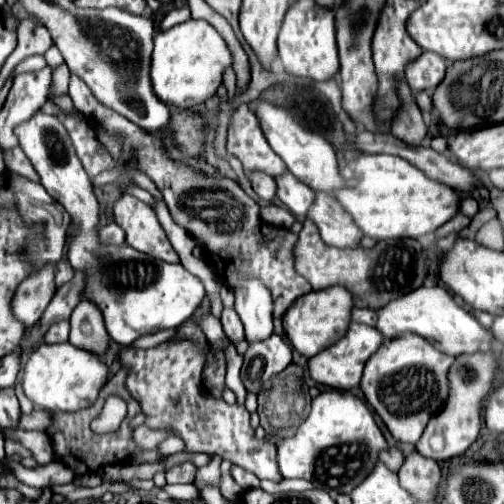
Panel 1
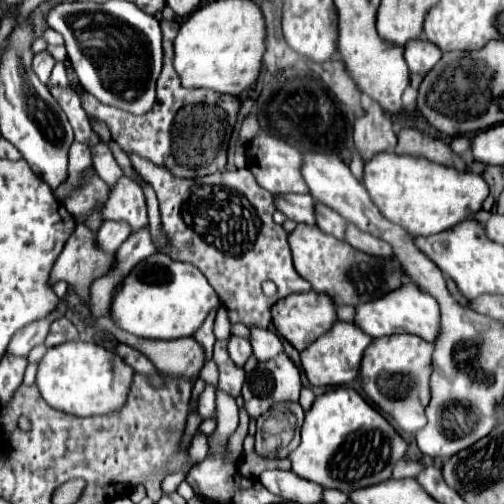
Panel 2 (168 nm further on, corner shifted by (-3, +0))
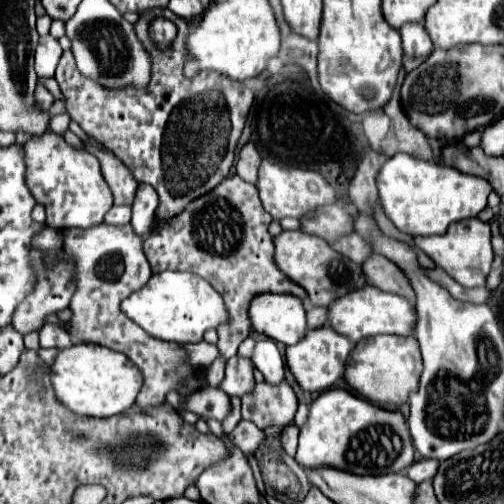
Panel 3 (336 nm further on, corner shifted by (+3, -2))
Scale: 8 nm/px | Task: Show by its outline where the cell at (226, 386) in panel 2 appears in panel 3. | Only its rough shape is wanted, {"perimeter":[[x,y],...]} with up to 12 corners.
{"perimeter":[[226,178],[144,240],[152,274],[224,298],[210,386],[248,336],[248,302],[306,290],[274,264],[272,216]]}

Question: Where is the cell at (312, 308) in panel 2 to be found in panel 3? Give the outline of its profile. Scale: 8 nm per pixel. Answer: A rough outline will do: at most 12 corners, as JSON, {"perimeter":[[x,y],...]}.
{"perimeter":[[258,294],[252,328],[282,344],[306,334],[302,300]]}

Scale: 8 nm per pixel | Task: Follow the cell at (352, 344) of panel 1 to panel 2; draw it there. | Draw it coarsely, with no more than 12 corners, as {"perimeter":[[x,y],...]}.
{"perimeter":[[336,322],[306,352],[312,386],[354,382],[372,338]]}

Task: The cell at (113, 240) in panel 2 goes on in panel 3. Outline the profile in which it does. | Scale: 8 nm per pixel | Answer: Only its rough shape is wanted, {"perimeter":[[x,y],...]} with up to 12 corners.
{"perimeter":[[114,206],[106,214],[108,224],[128,224],[130,206]]}

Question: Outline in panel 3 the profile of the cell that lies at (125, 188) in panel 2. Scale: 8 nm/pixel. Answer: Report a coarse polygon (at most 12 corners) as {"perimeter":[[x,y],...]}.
{"perimeter":[[90,142],[114,204],[132,204],[138,182],[110,150]]}

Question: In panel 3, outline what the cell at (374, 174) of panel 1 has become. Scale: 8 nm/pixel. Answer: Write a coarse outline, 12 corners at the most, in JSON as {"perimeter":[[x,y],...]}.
{"perimeter":[[392,156],[376,184],[410,236],[478,216],[492,186],[438,162]]}

